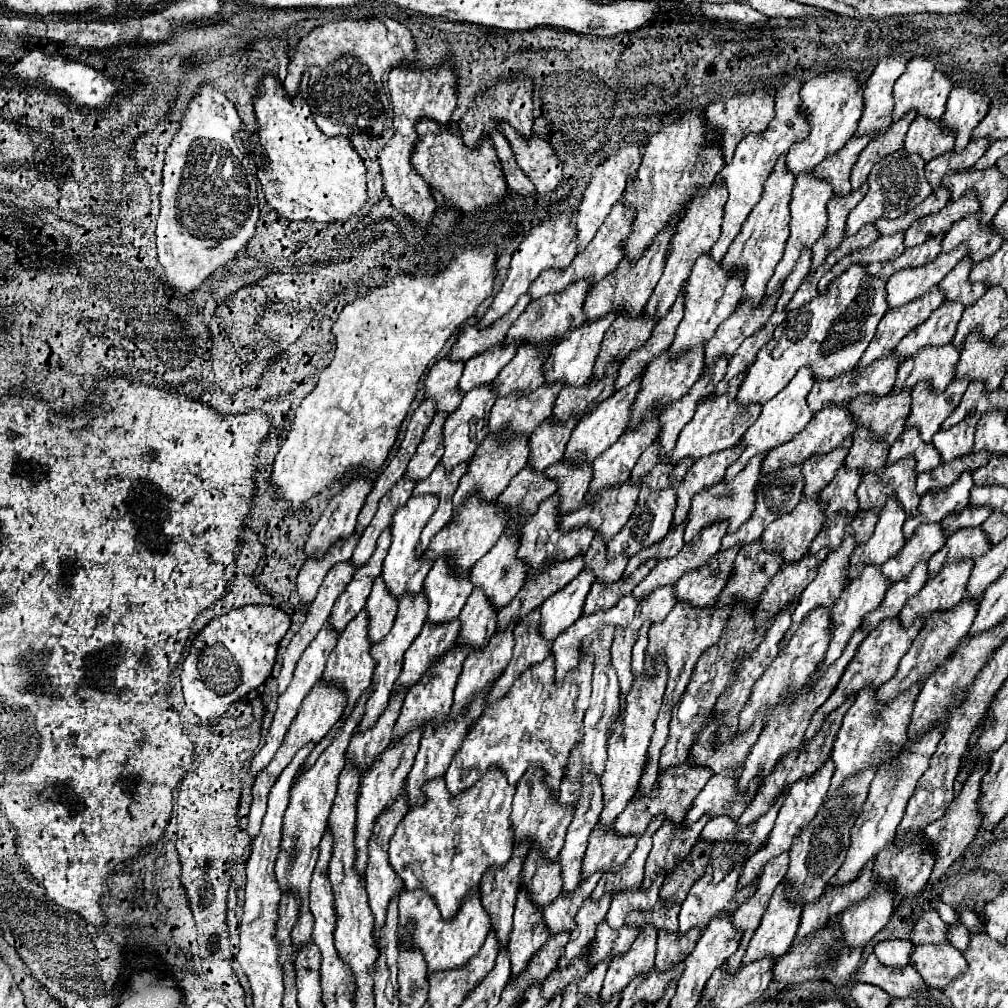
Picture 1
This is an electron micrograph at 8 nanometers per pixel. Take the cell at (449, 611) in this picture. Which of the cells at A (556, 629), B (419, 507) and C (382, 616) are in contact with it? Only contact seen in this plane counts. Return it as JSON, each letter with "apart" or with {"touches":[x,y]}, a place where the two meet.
{"A":"apart","B":{"touches":[426,577]},"C":"apart"}

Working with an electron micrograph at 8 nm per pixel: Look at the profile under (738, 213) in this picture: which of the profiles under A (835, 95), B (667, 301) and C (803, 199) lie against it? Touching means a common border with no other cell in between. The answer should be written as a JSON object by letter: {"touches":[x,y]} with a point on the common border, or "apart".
{"A":{"touches":[804,118]},"B":{"touches":[722,213]},"C":"apart"}

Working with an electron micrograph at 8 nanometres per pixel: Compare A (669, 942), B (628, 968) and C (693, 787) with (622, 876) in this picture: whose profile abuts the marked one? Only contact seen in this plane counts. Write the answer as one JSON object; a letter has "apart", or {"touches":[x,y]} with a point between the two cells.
{"A":"apart","B":"apart","C":{"touches":[652,820]}}

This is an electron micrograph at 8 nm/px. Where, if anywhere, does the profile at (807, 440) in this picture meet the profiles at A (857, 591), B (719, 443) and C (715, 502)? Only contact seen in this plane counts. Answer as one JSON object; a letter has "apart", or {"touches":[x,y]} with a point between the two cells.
{"A":"apart","B":"apart","C":{"touches":[760,470]}}

